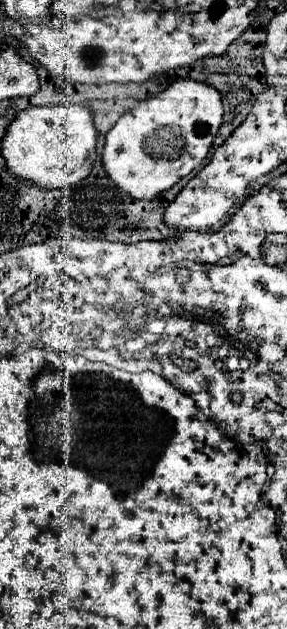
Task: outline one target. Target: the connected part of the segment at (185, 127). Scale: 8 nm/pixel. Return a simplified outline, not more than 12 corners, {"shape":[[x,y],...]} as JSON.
{"shape":[[194,79],[106,133],[102,167],[154,199],[208,155],[220,93]]}

